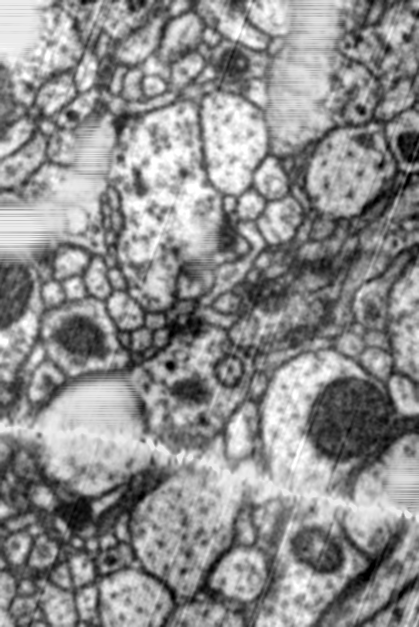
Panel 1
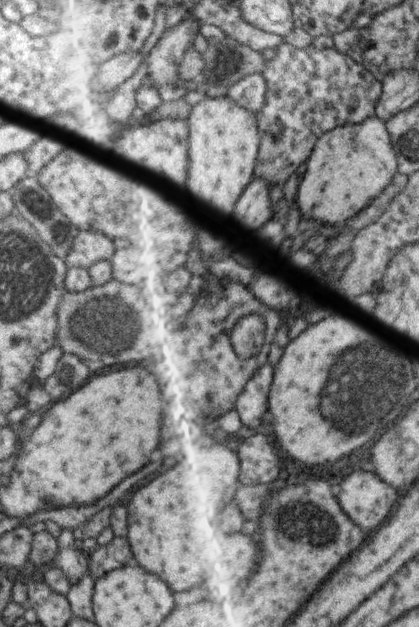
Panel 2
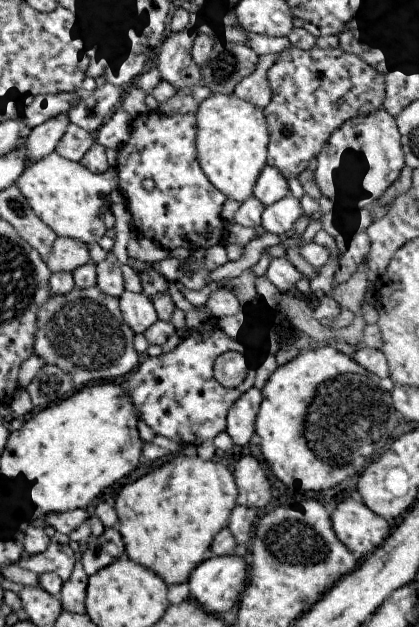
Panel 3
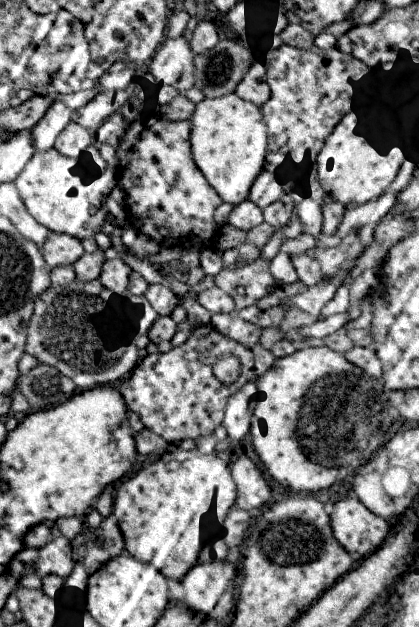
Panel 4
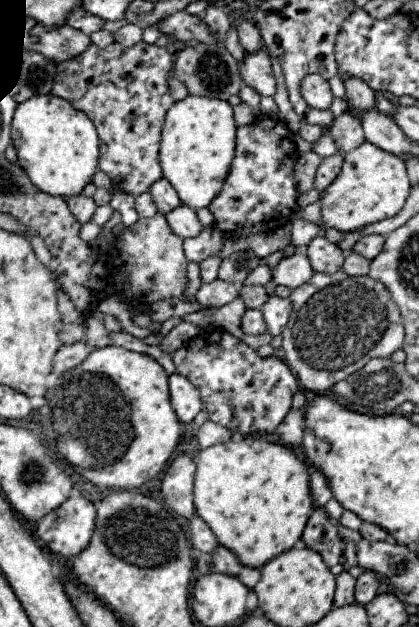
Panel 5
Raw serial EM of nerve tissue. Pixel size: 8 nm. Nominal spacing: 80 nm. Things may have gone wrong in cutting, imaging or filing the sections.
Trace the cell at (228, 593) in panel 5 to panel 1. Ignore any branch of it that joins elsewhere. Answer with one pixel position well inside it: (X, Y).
(243, 573)

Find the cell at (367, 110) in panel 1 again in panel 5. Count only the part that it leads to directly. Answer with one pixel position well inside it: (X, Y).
(125, 92)

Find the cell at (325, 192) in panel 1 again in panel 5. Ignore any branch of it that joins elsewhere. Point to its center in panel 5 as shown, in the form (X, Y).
(58, 148)

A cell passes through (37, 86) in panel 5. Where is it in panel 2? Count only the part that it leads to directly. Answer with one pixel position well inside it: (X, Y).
(400, 89)

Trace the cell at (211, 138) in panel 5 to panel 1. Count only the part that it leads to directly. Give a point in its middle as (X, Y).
(234, 136)

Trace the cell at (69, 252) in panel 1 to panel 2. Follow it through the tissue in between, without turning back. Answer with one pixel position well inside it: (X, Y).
(90, 248)

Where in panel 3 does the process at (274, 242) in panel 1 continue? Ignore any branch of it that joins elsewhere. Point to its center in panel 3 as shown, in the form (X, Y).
(277, 219)

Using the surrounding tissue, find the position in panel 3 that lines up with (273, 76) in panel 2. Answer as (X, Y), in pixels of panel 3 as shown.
(280, 78)

